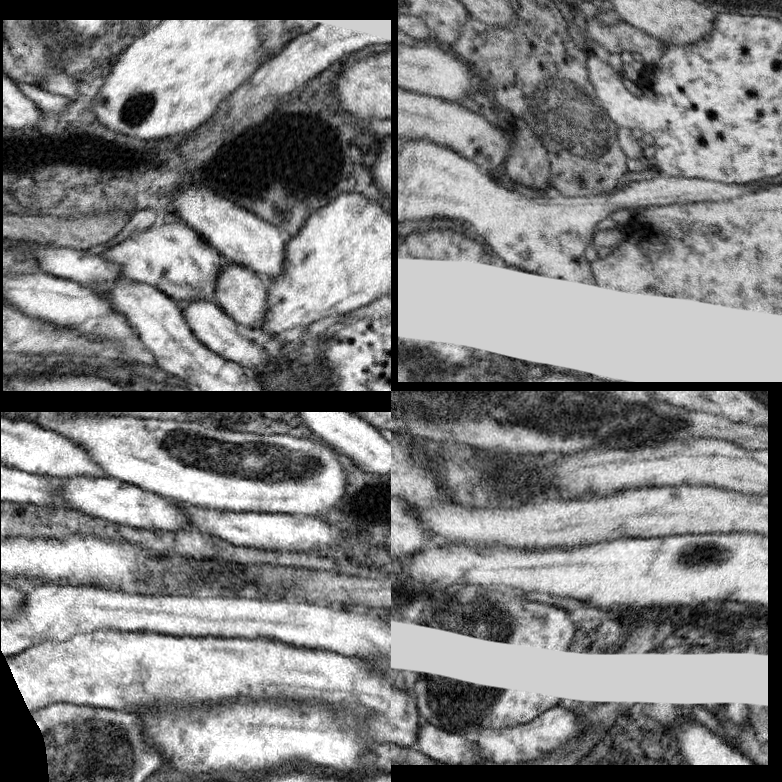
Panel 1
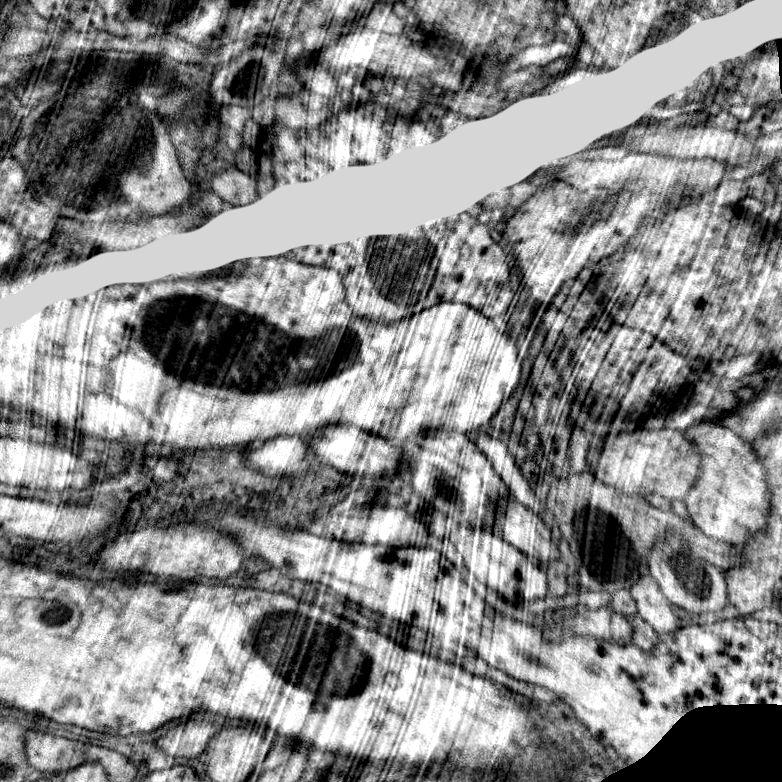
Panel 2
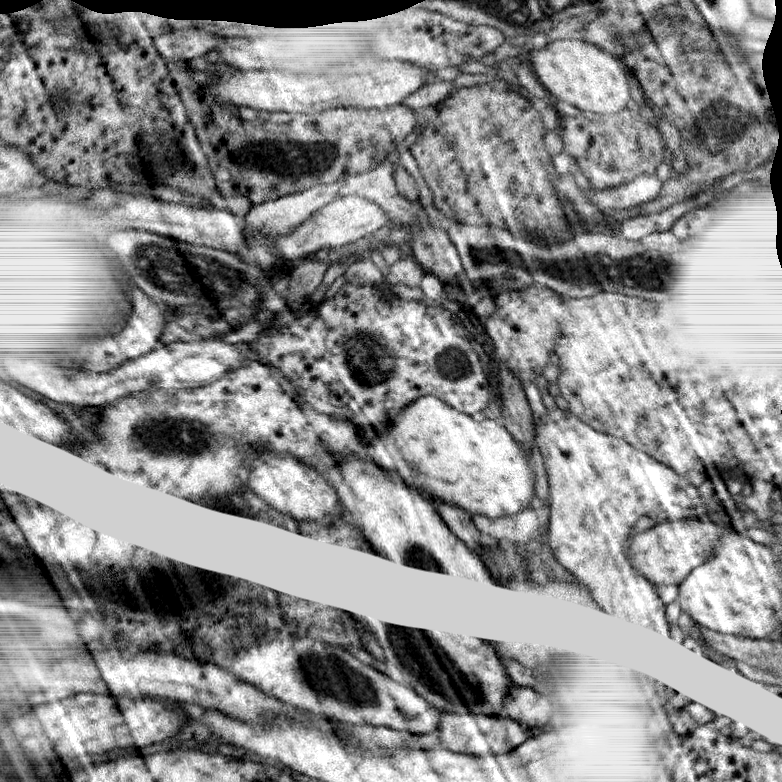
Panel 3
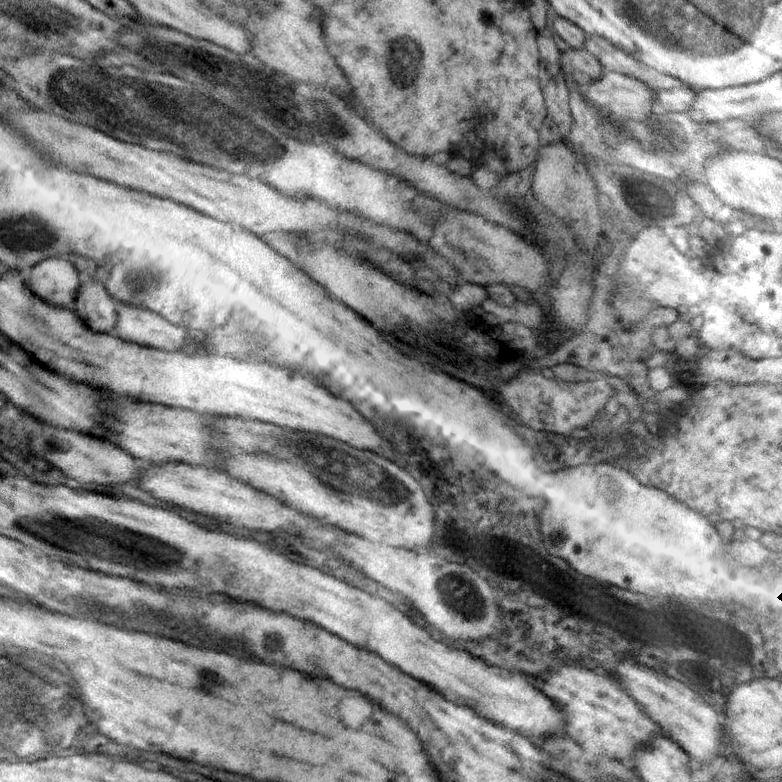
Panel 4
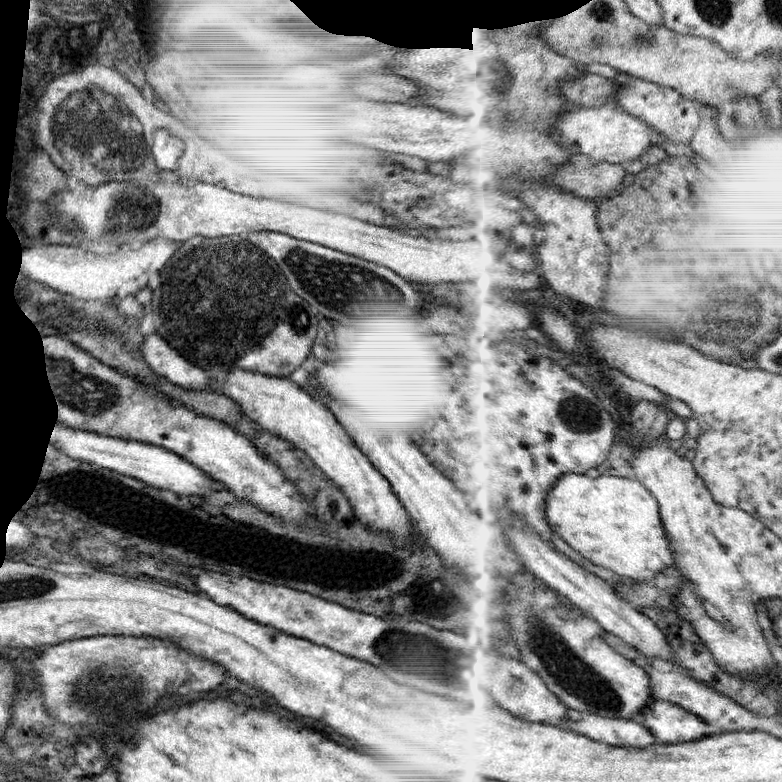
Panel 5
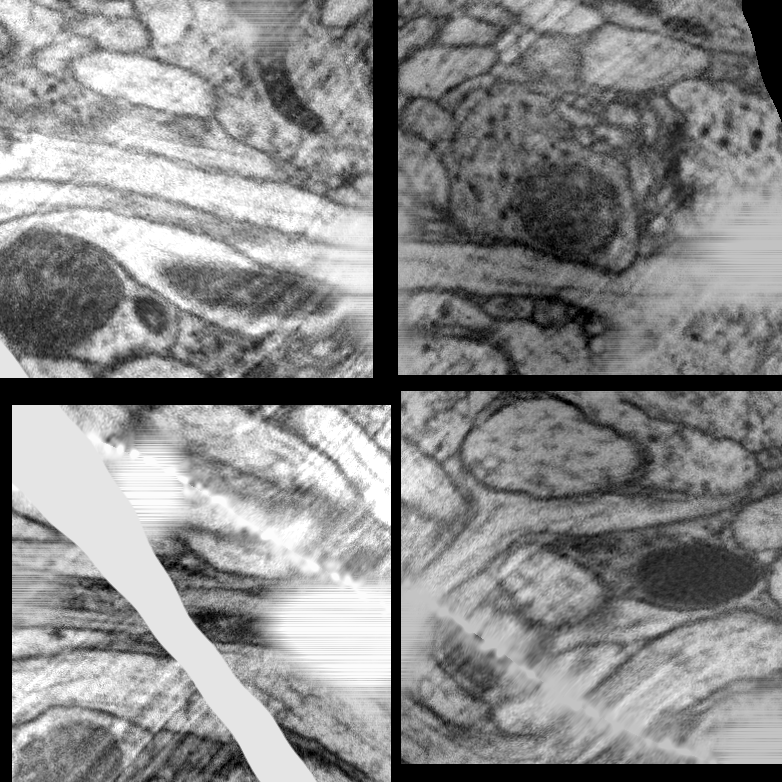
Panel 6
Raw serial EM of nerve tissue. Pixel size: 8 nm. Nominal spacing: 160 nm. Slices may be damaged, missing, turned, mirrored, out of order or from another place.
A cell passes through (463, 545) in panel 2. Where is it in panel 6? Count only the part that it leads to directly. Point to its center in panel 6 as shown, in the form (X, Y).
(531, 714)

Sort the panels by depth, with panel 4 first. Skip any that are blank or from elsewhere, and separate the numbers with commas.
4, 1, 6, 5, 3, 2

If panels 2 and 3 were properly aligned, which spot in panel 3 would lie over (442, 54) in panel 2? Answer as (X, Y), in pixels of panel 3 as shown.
(431, 191)

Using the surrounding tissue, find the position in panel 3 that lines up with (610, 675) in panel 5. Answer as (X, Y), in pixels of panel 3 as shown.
(494, 686)

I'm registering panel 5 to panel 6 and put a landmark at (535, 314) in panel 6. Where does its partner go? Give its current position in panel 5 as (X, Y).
(643, 392)

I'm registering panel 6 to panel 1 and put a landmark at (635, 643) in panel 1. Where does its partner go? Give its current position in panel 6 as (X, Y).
(252, 370)

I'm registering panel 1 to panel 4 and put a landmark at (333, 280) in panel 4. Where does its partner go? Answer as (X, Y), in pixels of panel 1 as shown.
(709, 566)

